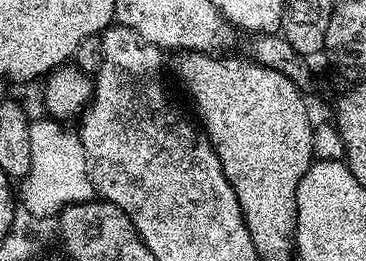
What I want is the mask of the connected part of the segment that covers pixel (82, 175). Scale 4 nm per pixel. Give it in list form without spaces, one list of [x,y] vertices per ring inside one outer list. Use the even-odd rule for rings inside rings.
[[[43,118],[30,122],[29,142],[30,142],[30,170],[28,175],[21,179],[21,188],[18,188],[18,200],[20,200],[25,210],[34,218],[40,220],[50,216],[59,215],[61,209],[68,204],[82,204],[88,200],[95,199],[95,184],[90,173],[90,161],[85,154],[79,135],[75,131],[68,131],[59,121],[52,118]]]

